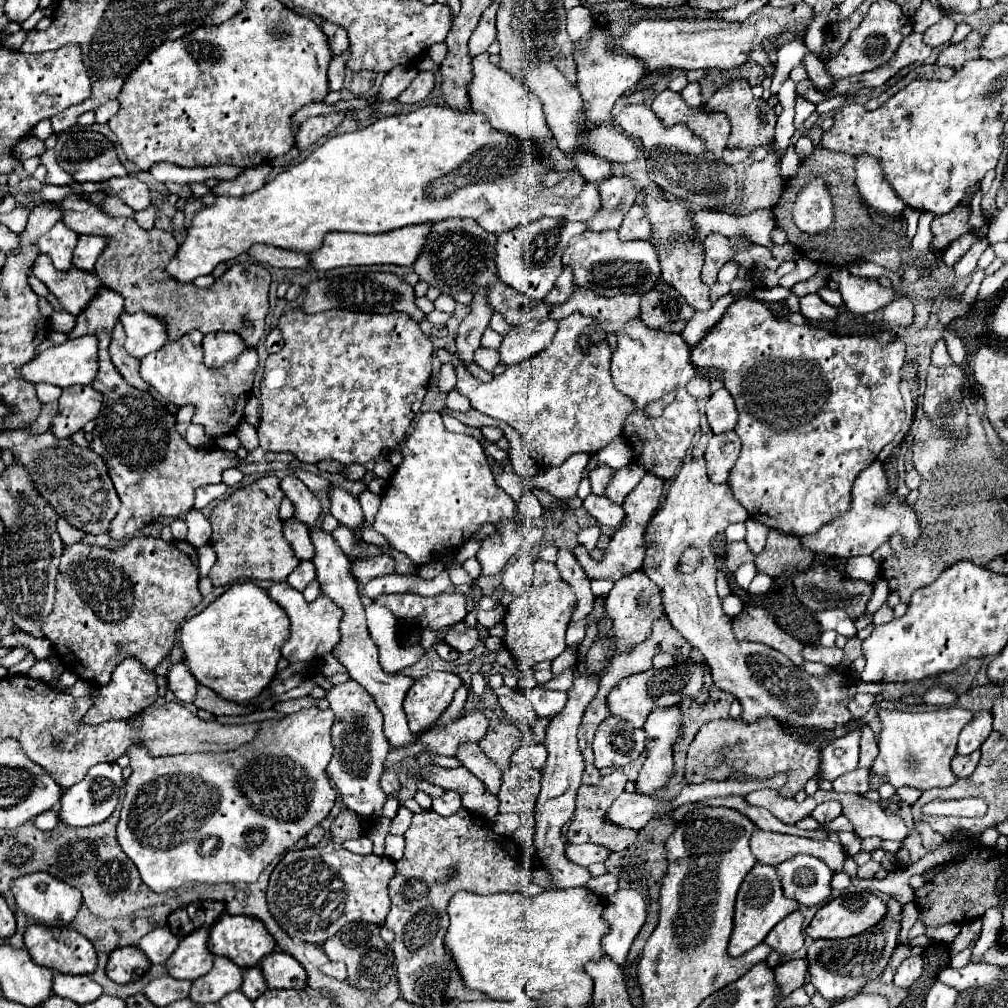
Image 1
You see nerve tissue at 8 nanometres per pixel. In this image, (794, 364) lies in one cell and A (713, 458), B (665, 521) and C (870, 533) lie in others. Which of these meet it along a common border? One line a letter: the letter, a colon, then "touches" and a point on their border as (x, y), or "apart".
A: touches (739, 454)
B: touches (737, 500)
C: touches (849, 508)

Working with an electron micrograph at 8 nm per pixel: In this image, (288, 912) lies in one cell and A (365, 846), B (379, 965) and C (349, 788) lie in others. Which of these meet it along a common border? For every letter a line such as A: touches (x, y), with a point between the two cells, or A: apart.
A: touches (352, 851)
B: touches (349, 922)
C: touches (359, 813)

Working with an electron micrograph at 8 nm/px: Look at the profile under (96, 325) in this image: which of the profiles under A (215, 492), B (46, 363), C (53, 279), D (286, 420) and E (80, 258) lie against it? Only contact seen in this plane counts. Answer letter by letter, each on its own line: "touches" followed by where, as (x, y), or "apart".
A: touches (202, 485)
B: touches (97, 350)
C: touches (89, 300)
D: touches (268, 450)
E: apart

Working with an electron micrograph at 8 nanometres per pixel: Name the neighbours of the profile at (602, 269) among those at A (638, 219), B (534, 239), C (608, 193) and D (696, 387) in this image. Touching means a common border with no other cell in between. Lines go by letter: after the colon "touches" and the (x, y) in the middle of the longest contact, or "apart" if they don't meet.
A: touches (629, 240)
B: touches (567, 245)
C: touches (601, 231)
D: apart

